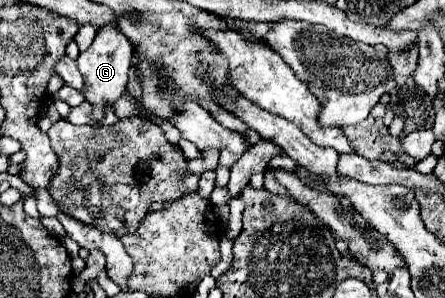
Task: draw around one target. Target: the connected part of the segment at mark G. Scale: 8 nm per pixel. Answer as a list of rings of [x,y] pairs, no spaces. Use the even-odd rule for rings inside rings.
[[[107,23],[105,27],[99,27],[89,49],[79,53],[77,65],[81,75],[85,77],[85,99],[95,107],[91,115],[93,119],[101,119],[103,107],[109,101],[115,101],[117,97],[121,97],[121,93],[125,91],[127,75],[131,69],[131,57],[133,57],[133,45],[129,43],[129,39],[125,39],[125,35],[121,35],[115,23]]]

